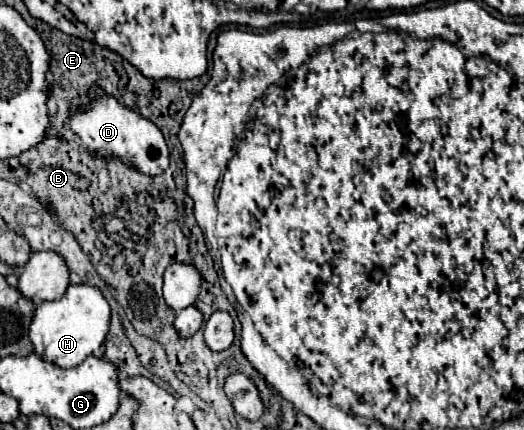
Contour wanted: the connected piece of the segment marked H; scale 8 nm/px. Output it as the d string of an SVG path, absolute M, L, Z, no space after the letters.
M70 284L62 298L36 304L30 326L30 342L34 352L60 368L78 366L86 356L100 350L110 330L110 304L102 290L90 284Z

